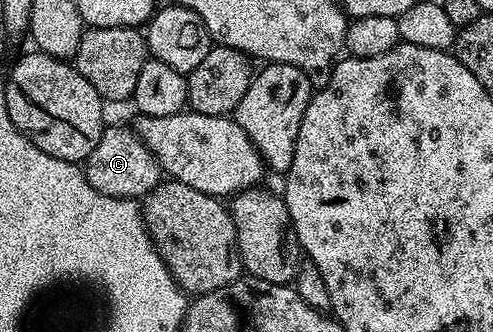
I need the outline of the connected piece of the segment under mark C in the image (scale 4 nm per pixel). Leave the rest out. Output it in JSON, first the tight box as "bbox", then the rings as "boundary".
{"bbox":[82,127,162,200],"boundary":[[[105,127],[102,138],[98,138],[98,146],[90,150],[82,167],[86,182],[90,182],[94,190],[114,198],[126,198],[127,200],[143,198],[162,182],[160,163],[156,161],[152,151],[140,141],[139,136],[131,127]]]}

